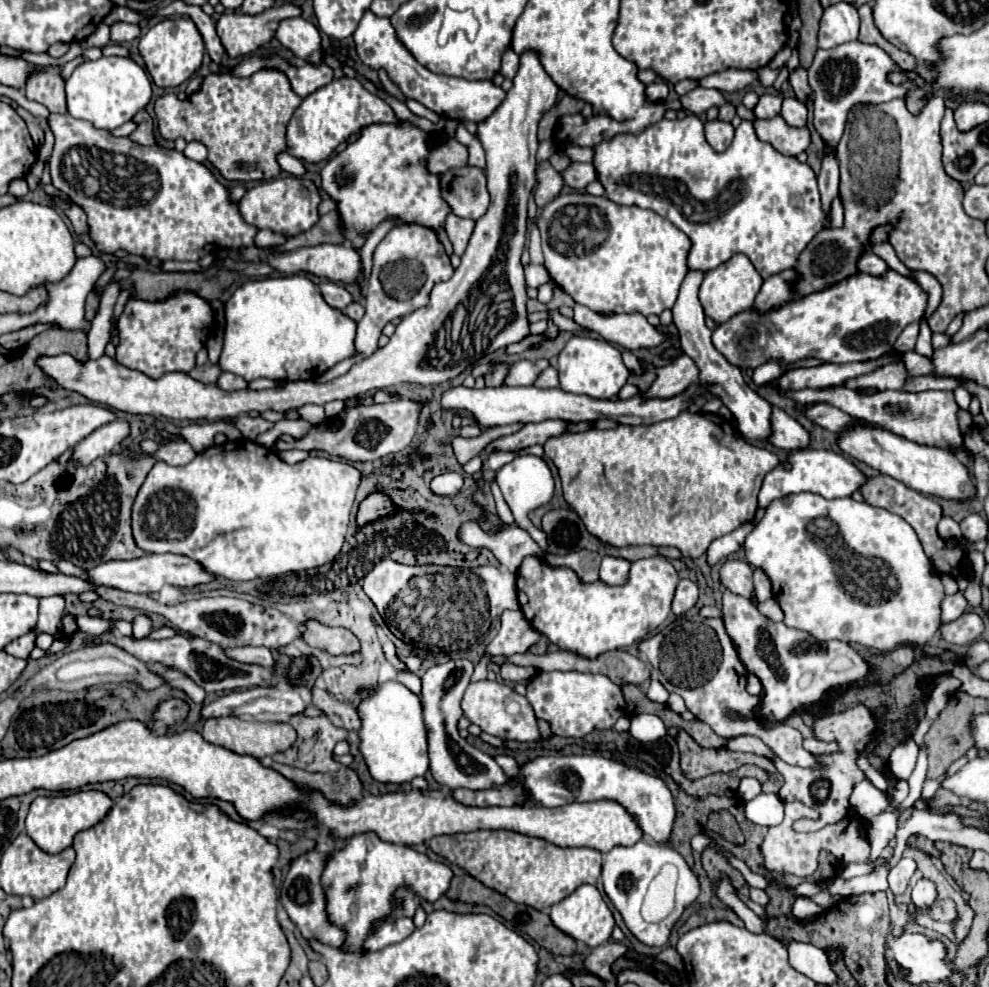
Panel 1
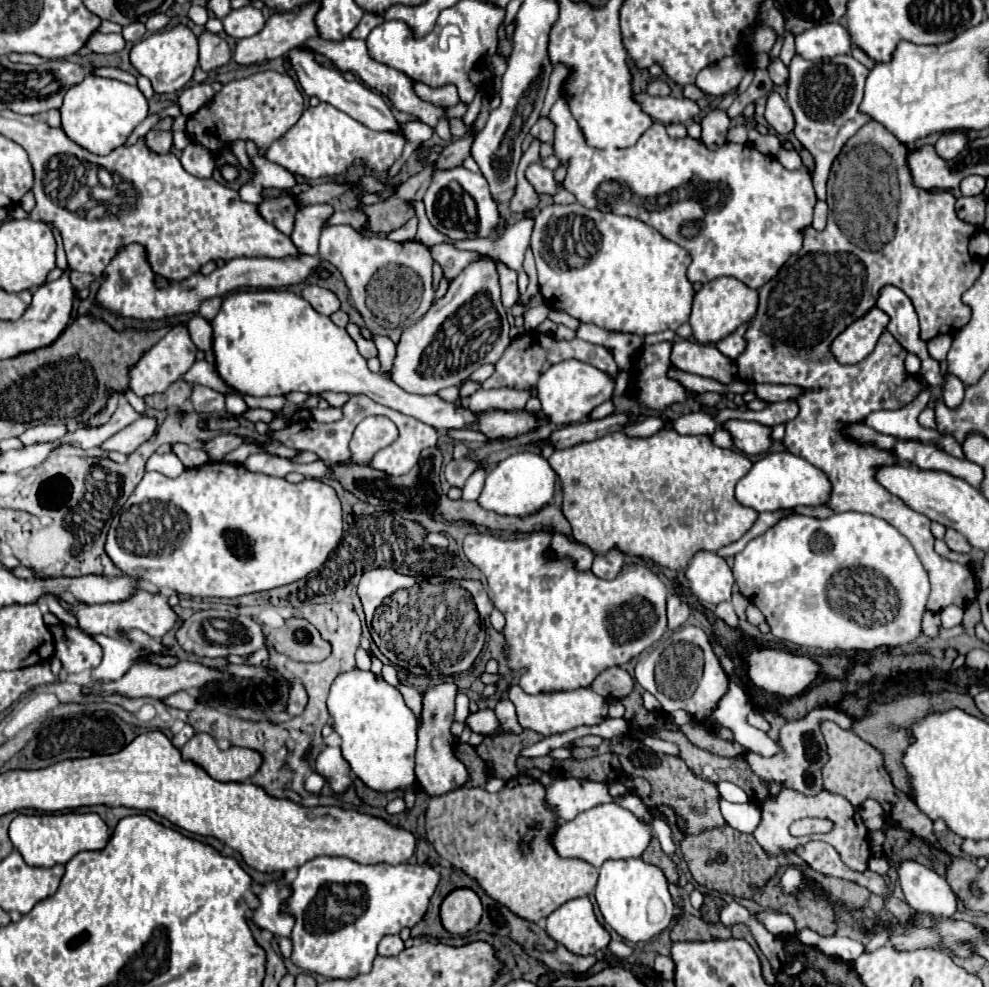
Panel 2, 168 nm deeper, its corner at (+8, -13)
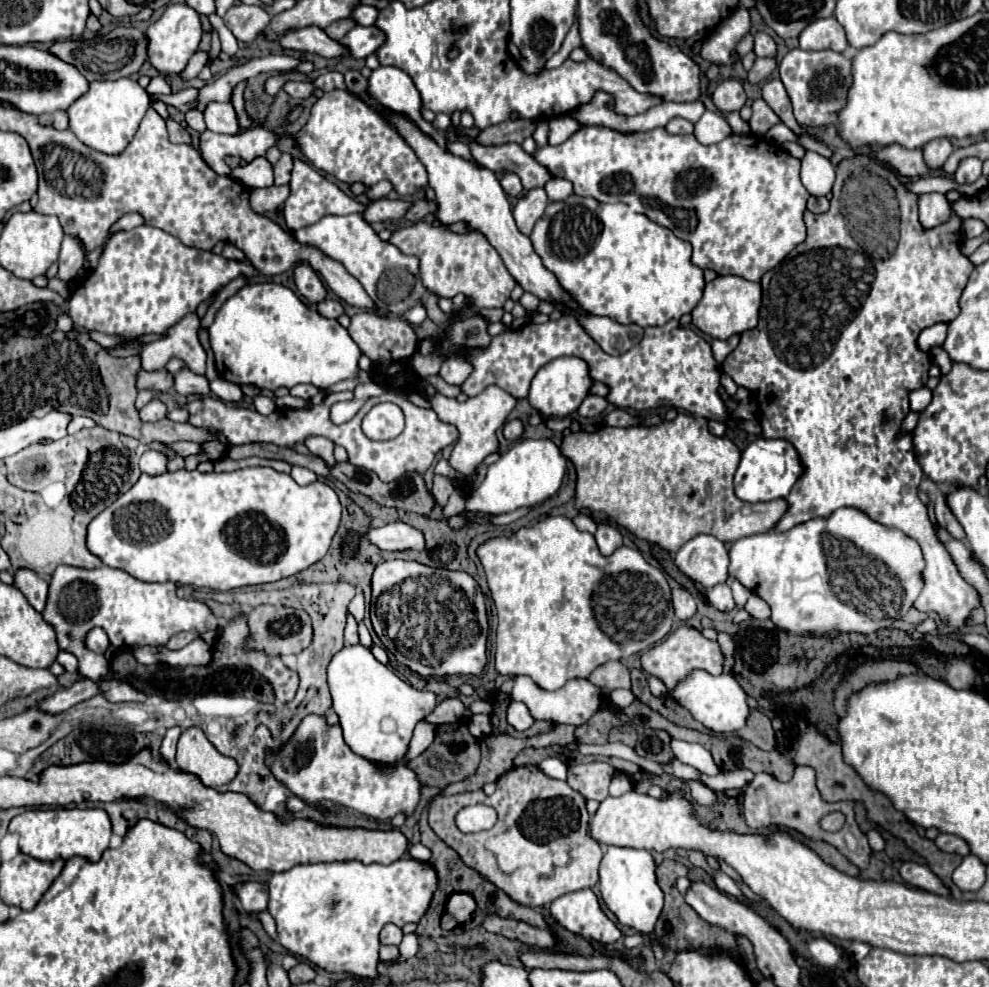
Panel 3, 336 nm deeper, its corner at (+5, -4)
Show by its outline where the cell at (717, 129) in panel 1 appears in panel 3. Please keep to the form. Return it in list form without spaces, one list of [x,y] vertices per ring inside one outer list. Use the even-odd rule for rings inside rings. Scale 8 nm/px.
[[[725,79],[713,91],[713,103],[719,111],[739,111],[745,105],[745,89],[737,79]]]

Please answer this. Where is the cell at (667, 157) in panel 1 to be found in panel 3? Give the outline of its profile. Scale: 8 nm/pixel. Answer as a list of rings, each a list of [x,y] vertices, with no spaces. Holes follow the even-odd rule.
[[[583,127],[579,129],[575,135],[571,135],[565,143],[561,145],[545,145],[545,147],[537,147],[537,151],[533,153],[533,159],[543,165],[553,177],[563,177],[567,181],[573,183],[573,189],[577,195],[581,197],[593,197],[599,203],[625,203],[629,205],[635,213],[643,213],[647,215],[653,223],[667,227],[673,231],[673,235],[677,235],[679,239],[685,239],[693,245],[693,265],[701,267],[701,269],[713,269],[719,275],[739,275],[747,281],[761,281],[763,273],[773,269],[775,265],[779,265],[799,243],[805,241],[805,223],[803,223],[803,211],[809,199],[807,189],[803,187],[801,179],[799,179],[799,167],[801,161],[795,159],[793,155],[789,155],[787,151],[783,151],[781,147],[769,143],[765,137],[759,135],[747,135],[747,137],[739,137],[739,135],[729,135],[723,141],[715,143],[715,145],[701,145],[695,135],[671,135],[667,133],[663,127],[659,129],[651,129],[645,133],[633,133],[633,135],[623,135],[615,129],[609,127]]]

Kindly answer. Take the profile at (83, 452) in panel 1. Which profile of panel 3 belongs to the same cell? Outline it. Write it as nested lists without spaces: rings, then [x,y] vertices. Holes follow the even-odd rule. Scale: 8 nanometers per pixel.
[[[153,399],[139,411],[139,417],[143,417],[143,421],[159,421],[165,417],[165,413],[167,413],[165,405],[159,399]]]

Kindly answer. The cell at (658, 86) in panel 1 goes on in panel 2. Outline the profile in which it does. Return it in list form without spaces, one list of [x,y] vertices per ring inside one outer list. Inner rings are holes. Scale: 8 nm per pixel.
[[[652,80],[648,84],[648,94],[650,96],[668,96],[670,94],[670,84],[666,80]]]

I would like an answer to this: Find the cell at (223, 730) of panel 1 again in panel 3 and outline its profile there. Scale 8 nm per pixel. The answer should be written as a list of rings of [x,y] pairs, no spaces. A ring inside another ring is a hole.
[[[189,727],[181,733],[177,743],[177,769],[195,775],[205,787],[227,785],[237,775],[237,765],[223,757],[203,737],[199,727]]]

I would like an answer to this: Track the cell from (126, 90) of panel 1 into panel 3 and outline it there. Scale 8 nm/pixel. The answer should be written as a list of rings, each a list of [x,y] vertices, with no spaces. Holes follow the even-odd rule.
[[[125,77],[117,81],[95,81],[89,85],[89,91],[67,109],[69,129],[89,149],[107,155],[119,155],[133,141],[133,135],[147,109],[149,93],[135,79]]]

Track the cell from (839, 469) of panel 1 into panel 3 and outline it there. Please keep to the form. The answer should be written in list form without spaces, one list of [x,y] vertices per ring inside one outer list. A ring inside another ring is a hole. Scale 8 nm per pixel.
[[[757,437],[741,451],[741,461],[733,479],[735,495],[747,503],[783,499],[791,491],[791,485],[795,485],[795,477],[799,477],[799,457],[795,457],[795,447],[783,439]]]

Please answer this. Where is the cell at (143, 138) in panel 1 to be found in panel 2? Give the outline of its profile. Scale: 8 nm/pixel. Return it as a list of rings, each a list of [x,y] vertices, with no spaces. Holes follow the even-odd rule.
[[[150,130],[144,136],[146,146],[156,154],[166,154],[172,148],[172,134],[166,130]]]

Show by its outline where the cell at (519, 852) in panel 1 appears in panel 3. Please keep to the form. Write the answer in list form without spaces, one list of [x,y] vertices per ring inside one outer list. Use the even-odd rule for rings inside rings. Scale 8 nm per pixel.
[[[525,765],[499,777],[497,791],[491,797],[483,791],[451,797],[437,795],[429,809],[429,827],[459,853],[467,867],[503,889],[513,901],[527,907],[543,907],[565,893],[593,887],[599,881],[597,869],[603,849],[589,835],[591,817],[585,803],[587,799],[571,789],[567,781],[551,779],[539,767]],[[475,803],[493,807],[499,819],[489,831],[461,833],[455,825],[455,815]]]

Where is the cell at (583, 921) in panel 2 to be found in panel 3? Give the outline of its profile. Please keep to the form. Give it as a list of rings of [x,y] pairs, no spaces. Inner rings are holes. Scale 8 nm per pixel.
[[[581,889],[557,897],[551,903],[551,915],[571,933],[603,945],[615,943],[621,937],[621,931],[601,911],[599,901],[591,889]]]

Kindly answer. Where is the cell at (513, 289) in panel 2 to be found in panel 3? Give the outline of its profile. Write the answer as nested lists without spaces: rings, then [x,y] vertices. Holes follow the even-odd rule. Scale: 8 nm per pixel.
[[[415,223],[411,227],[395,229],[389,243],[393,243],[401,253],[415,255],[419,259],[421,279],[427,291],[437,297],[453,299],[457,293],[463,293],[471,299],[477,309],[483,307],[503,307],[509,299],[517,281],[509,275],[507,267],[499,253],[491,247],[491,243],[481,233],[459,235],[445,227],[433,227],[431,223]]]

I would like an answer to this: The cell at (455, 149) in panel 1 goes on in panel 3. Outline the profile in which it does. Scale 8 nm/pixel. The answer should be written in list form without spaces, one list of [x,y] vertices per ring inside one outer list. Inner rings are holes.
[[[271,185],[271,187],[263,187],[263,189],[255,189],[249,197],[249,205],[255,213],[267,215],[271,211],[275,211],[279,205],[283,205],[283,201],[287,199],[287,185]]]

